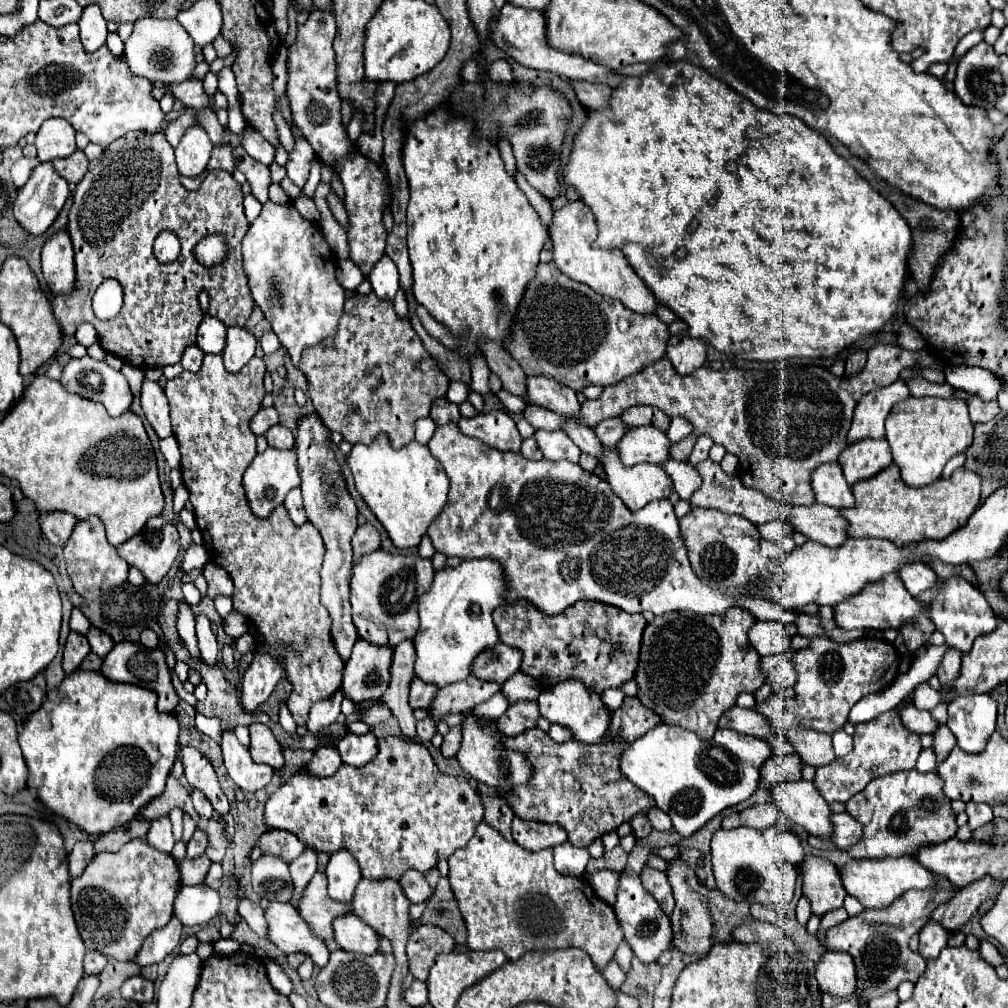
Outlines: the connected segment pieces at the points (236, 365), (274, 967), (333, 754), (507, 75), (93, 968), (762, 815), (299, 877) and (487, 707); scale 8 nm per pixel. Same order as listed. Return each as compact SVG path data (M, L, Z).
M237 325L229 327L227 343L223 349L225 367L231 373L237 373L255 355L255 347L257 347L257 339L245 327L237 327Z
M267 961L267 977L269 977L271 985L275 987L275 991L279 991L281 995L287 997L293 991L289 977L283 973L283 969L277 961Z
M321 747L315 751L313 761L305 767L315 775L333 775L341 767L341 757L335 747Z
M495 59L491 65L489 65L489 75L495 79L495 81L505 81L505 83L511 83L513 81L513 73L507 65L505 59Z
M97 951L85 953L85 975L99 975L107 965L107 957Z
M755 805L741 813L733 813L731 817L725 817L721 823L721 829L733 829L733 827L753 827L753 829L767 829L775 821L779 821L777 805Z
M305 847L305 851L289 865L289 869L295 885L295 895L301 895L301 891L317 871L317 851L313 847Z
M496 693L489 701L479 704L474 707L471 712L476 715L491 717L492 719L497 719L508 709L509 703L506 697L501 693Z

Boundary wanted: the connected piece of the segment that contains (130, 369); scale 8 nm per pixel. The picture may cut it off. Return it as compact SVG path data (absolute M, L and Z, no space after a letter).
M125 363L123 367L121 367L121 373L127 377L127 381L129 381L129 387L131 387L131 391L133 391L133 395L135 397L139 397L139 391L141 391L141 383L143 383L143 371L139 369L139 367L133 367L133 365L129 365L129 363Z

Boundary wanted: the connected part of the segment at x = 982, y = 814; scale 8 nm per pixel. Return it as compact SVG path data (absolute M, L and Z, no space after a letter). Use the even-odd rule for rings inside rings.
M967 803L967 809L965 809L967 817L969 817L969 827L971 831L975 831L977 827L983 827L985 823L989 823L993 819L993 811L987 803Z

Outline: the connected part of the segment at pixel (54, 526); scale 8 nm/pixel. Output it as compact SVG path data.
M41 511L39 513L41 531L53 545L63 545L69 539L75 523L77 519L65 511L45 511L45 513Z

